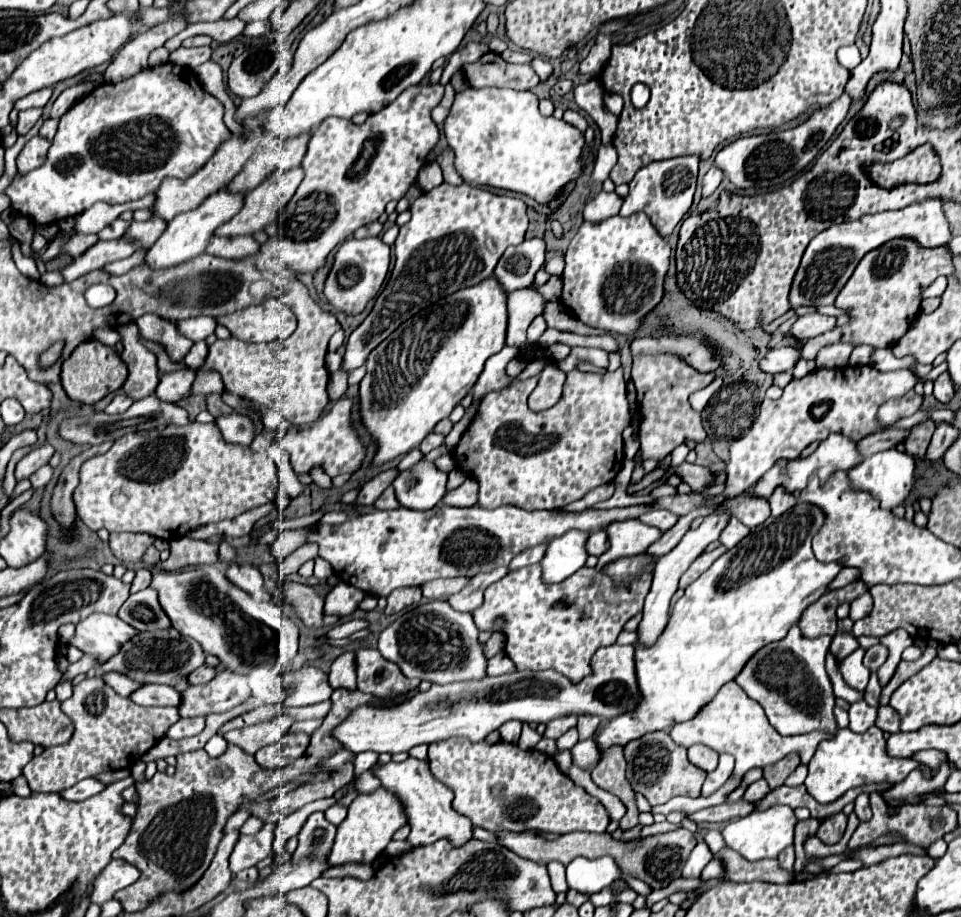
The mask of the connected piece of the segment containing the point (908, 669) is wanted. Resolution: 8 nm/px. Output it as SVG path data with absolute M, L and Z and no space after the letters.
M928 648L918 660L914 660L914 662L906 662L906 660L900 660L900 664L898 664L898 668L896 668L896 672L894 672L894 676L892 676L892 680L882 688L882 698L880 698L880 704L888 704L888 698L890 698L890 694L892 694L892 690L896 690L900 684L902 684L902 680L906 680L906 678L910 678L914 672L918 672L920 668L924 668L932 658L936 656L936 652L934 652L934 648Z

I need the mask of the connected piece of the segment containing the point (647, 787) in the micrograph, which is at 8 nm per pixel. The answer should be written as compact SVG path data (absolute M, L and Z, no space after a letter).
M660 730L654 734L644 734L642 738L636 738L636 742L628 742L624 754L628 762L626 766L628 782L636 792L644 794L652 806L664 804L674 796L692 796L692 798L700 796L706 772L688 760L686 748L674 744L668 732Z

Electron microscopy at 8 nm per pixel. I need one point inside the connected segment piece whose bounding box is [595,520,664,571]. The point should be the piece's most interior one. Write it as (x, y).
(630, 537)

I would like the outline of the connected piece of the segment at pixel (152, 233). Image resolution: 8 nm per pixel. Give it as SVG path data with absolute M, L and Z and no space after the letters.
M150 218L146 222L132 220L124 236L130 238L132 242L138 242L138 248L148 250L160 238L162 230L166 230L166 222L160 218Z

